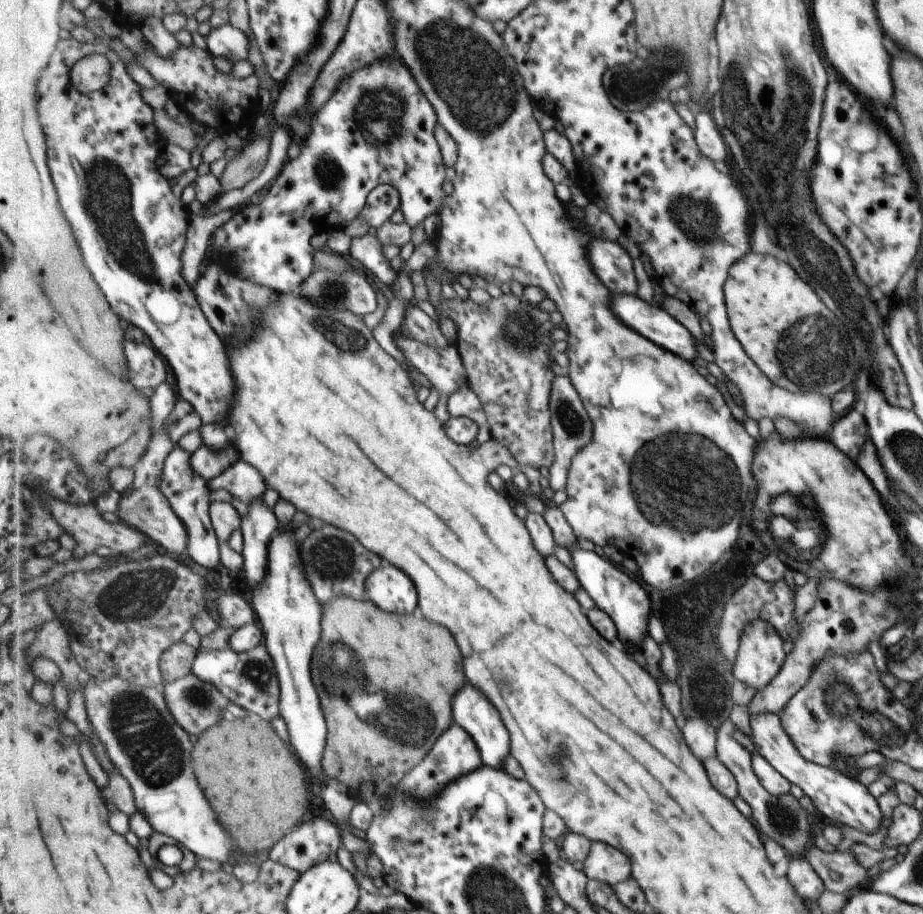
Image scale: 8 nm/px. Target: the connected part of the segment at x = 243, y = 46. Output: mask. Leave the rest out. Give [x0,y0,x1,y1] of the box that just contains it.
[205,25,251,64]

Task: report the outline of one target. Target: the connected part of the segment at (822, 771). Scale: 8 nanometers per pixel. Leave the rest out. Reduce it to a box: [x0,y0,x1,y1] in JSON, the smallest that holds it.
[748,713,881,835]

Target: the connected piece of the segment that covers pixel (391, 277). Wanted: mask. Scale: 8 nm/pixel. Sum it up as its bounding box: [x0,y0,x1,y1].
[350,233,399,285]

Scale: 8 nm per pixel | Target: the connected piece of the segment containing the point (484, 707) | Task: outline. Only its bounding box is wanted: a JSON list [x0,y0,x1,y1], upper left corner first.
[453,684,511,769]

